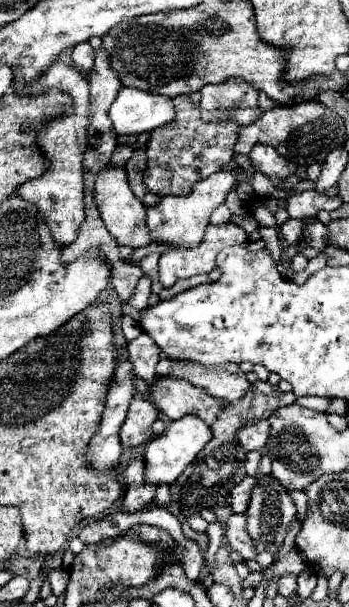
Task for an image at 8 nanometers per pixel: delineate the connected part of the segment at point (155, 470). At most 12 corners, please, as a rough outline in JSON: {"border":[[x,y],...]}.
{"border":[[195,415],[171,421],[143,453],[145,483],[171,485],[211,439]]}

